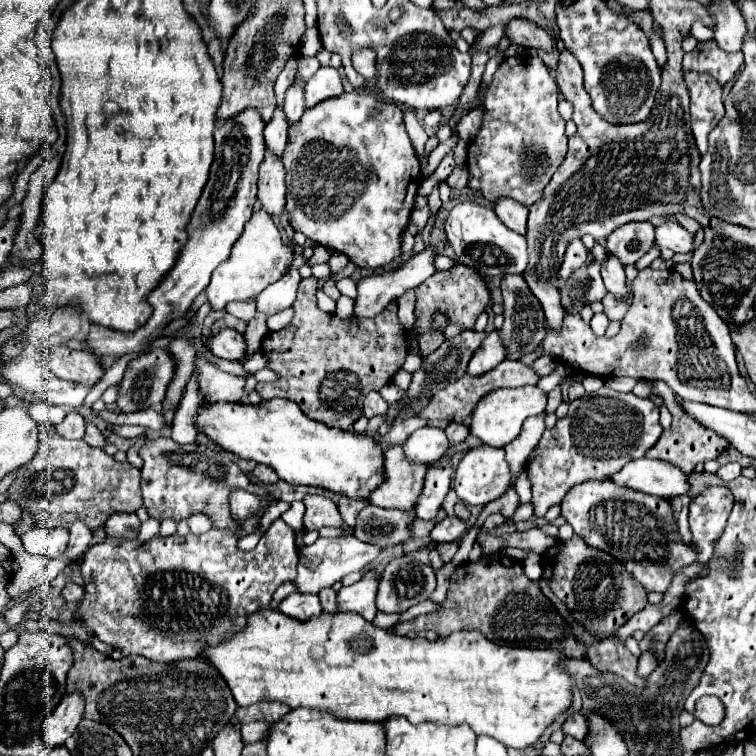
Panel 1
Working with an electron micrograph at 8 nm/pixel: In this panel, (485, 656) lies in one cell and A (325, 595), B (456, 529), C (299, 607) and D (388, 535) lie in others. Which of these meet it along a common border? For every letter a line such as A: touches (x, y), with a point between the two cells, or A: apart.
A: touches (330, 612)
B: apart
C: touches (296, 617)
D: apart

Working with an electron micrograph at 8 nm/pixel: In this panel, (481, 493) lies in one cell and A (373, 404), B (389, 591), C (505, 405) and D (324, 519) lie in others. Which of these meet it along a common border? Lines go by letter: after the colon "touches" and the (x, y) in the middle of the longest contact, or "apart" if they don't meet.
A: apart
B: apart
C: touches (492, 446)
D: apart

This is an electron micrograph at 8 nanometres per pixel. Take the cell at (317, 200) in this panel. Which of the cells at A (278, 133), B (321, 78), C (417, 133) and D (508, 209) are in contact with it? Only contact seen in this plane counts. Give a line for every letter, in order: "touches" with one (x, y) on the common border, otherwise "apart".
A: touches (286, 141)
B: touches (325, 99)
C: touches (411, 141)
D: apart

